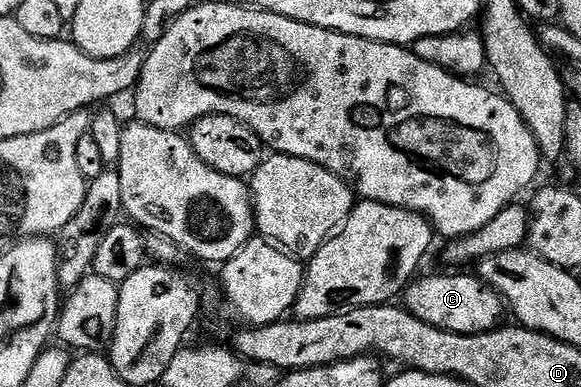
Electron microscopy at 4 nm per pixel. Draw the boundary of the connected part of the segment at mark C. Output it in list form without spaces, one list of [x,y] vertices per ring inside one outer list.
[[[476,274],[429,275],[426,279],[420,279],[410,282],[403,292],[404,306],[419,321],[435,325],[435,329],[464,335],[487,333],[502,326],[504,319],[501,318],[507,315],[505,300]]]

